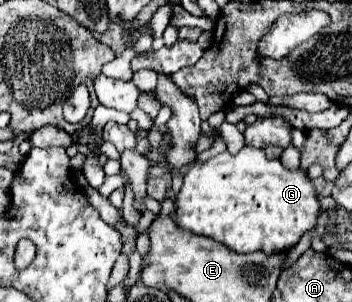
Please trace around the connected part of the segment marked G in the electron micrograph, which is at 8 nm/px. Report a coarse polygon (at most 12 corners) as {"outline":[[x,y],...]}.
{"outline":[[245,146],[193,164],[173,220],[237,254],[295,246],[321,208]]}

